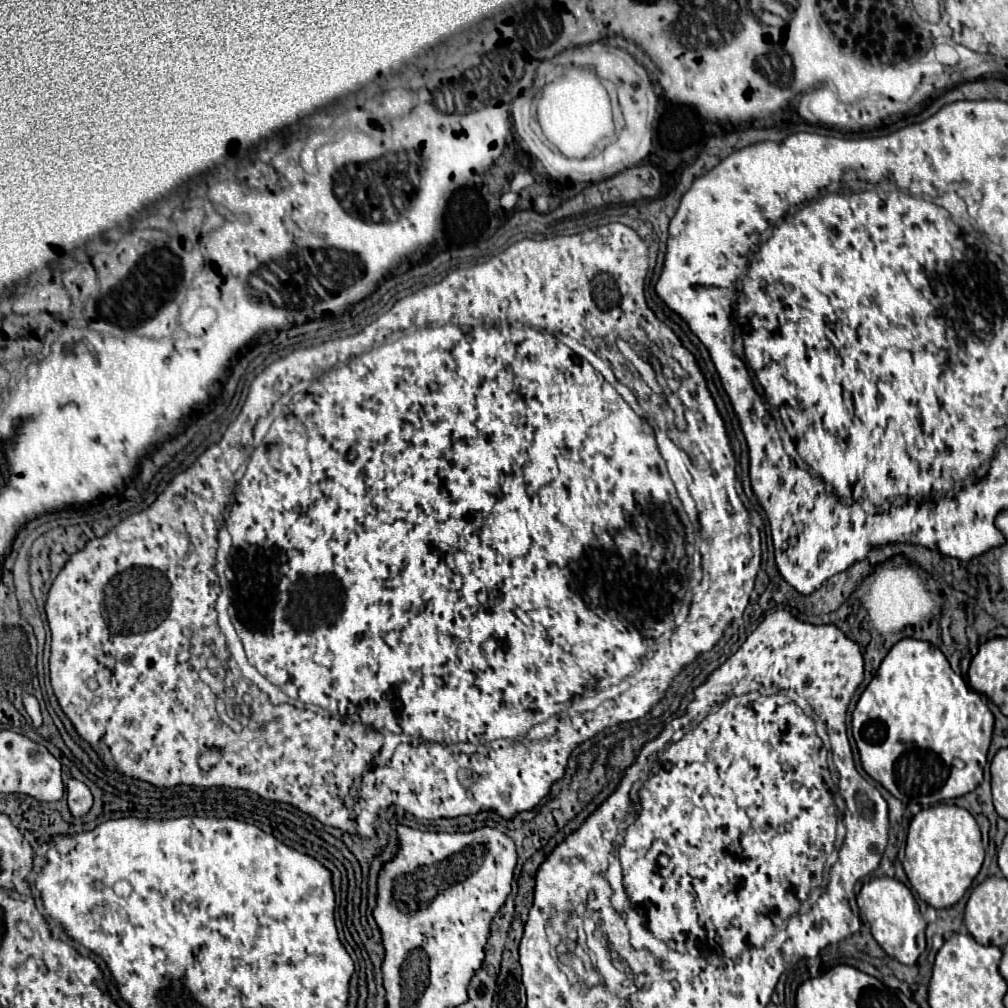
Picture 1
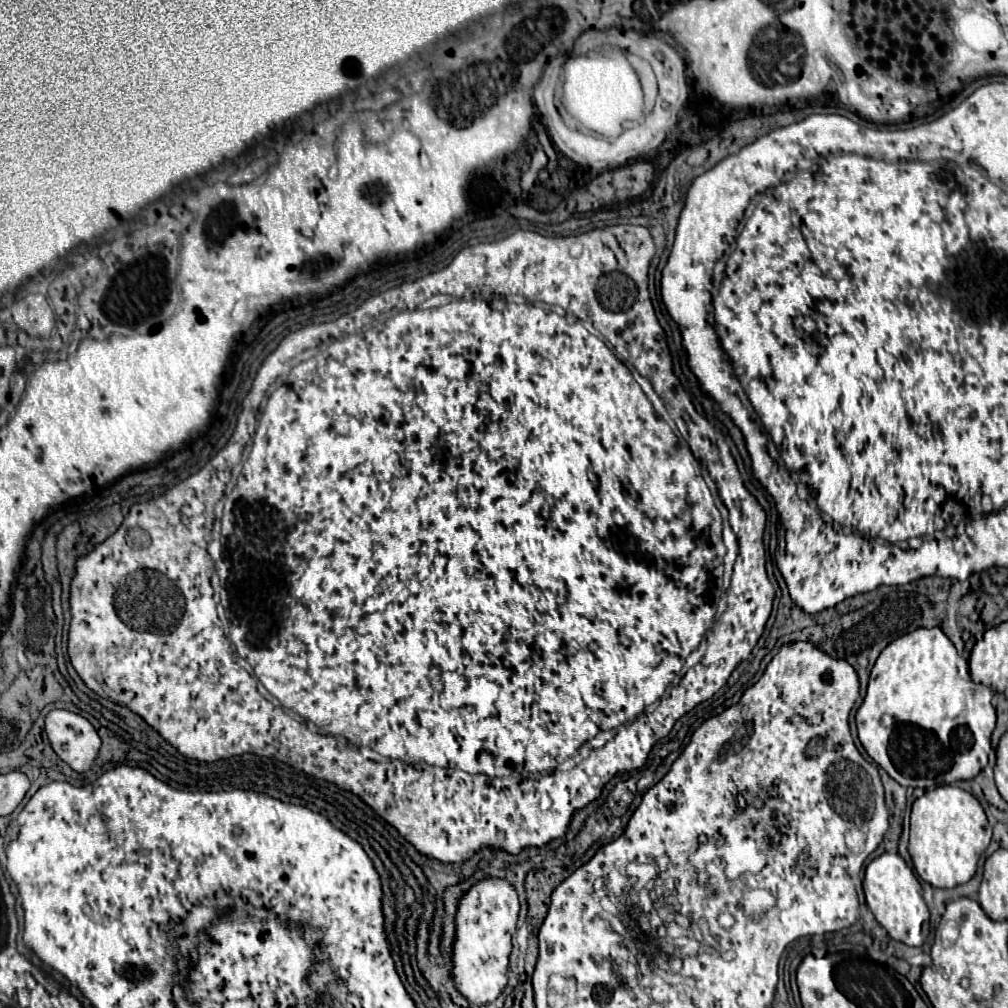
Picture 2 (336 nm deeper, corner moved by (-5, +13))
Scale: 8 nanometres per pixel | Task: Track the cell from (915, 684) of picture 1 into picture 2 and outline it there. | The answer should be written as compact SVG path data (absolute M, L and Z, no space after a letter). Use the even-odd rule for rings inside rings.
M933 627L933 629L915 629L911 633L905 633L901 635L899 639L895 639L893 643L889 643L877 663L873 665L871 669L871 677L869 677L869 687L867 687L867 695L863 699L863 705L859 707L857 711L857 731L859 731L859 739L867 751L867 755L877 763L881 765L897 783L901 783L903 787L917 787L917 785L925 785L927 789L933 789L937 785L947 785L947 783L953 783L953 781L959 781L959 779L973 779L979 775L981 771L988 764L988 755L992 750L991 746L991 735L993 729L996 726L996 710L991 703L993 699L993 691L985 685L975 685L972 681L969 673L969 663L968 660L961 657L953 643L949 641L949 637L939 629L939 627ZM885 715L891 715L893 717L893 723L883 723L883 717Z

